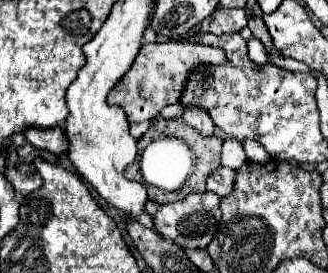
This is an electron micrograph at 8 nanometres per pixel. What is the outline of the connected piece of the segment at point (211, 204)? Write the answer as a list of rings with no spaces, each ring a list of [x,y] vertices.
[[[195,192],[183,200],[163,204],[153,218],[155,230],[183,248],[205,248],[205,246],[209,246],[209,242],[215,238],[215,234],[219,230],[219,222],[221,222],[219,202],[221,202],[221,196],[217,196],[213,192],[203,192],[203,194]]]

